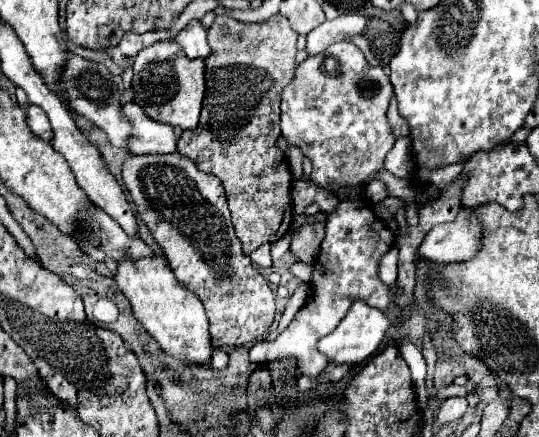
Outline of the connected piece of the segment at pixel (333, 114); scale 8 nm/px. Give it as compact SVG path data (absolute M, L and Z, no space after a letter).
M335 42L319 56L307 58L297 66L295 78L283 90L281 100L281 134L291 146L301 148L303 156L313 162L311 180L327 192L337 192L343 186L359 186L375 180L377 172L385 170L383 162L387 152L395 144L393 130L387 122L387 108L393 96L393 88L387 72L381 66L371 66L363 52L347 42Z

